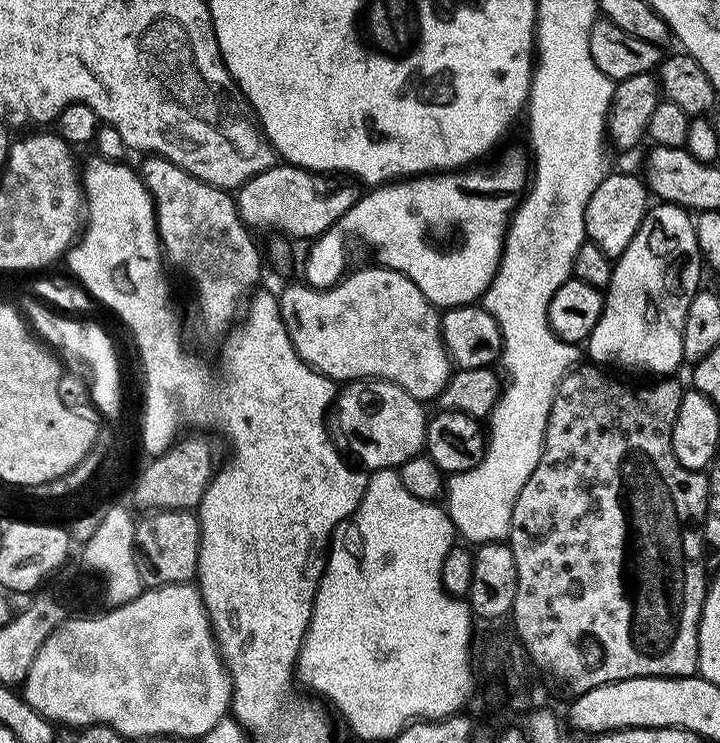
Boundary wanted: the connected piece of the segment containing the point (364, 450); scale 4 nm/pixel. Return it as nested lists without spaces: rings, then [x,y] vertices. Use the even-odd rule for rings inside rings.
[[[354,380],[339,393],[334,405],[340,432],[348,448],[368,470],[399,469],[410,458],[425,451],[424,439],[428,433],[429,417],[424,416],[425,405],[414,399],[402,386],[389,380]]]

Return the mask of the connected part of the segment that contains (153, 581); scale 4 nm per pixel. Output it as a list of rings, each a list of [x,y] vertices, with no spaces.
[[[156,510],[136,525],[136,565],[145,589],[195,581],[200,553],[200,521],[192,510]]]

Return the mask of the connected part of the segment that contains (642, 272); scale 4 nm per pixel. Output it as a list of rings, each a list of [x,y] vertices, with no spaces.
[[[660,202],[657,205],[657,208],[656,205],[649,207],[647,214],[644,216],[644,221],[638,226],[638,234],[634,234],[630,246],[626,246],[626,250],[615,261],[612,269],[612,283],[608,285],[604,297],[604,313],[598,318],[598,326],[594,326],[594,330],[588,335],[586,347],[588,347],[589,354],[596,359],[593,361],[597,365],[609,366],[608,364],[617,364],[620,368],[637,368],[640,372],[653,372],[653,377],[656,378],[668,378],[675,373],[672,371],[679,364],[683,365],[685,363],[684,351],[682,350],[682,330],[686,322],[686,310],[690,310],[690,302],[702,288],[702,284],[700,284],[702,257],[700,247],[696,241],[696,226],[693,217],[678,204]]]

